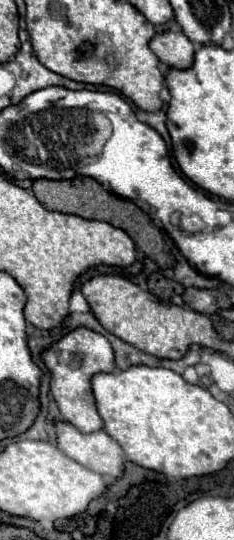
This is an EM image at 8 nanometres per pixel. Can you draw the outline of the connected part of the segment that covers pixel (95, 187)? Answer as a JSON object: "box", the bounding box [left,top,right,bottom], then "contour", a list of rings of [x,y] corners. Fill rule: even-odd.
{"box":[32,178,174,266],"contour":[[[74,178],[74,180],[36,180],[32,184],[32,192],[38,198],[38,202],[50,210],[50,212],[62,212],[62,214],[74,214],[80,218],[88,218],[88,220],[102,220],[112,224],[114,228],[120,228],[124,232],[128,232],[128,236],[134,240],[136,248],[142,250],[148,258],[166,264],[170,262],[174,266],[174,258],[172,254],[168,254],[164,250],[164,238],[162,232],[154,226],[154,222],[148,218],[146,212],[142,212],[134,202],[124,200],[108,190],[104,190],[96,180],[92,178]]]}

